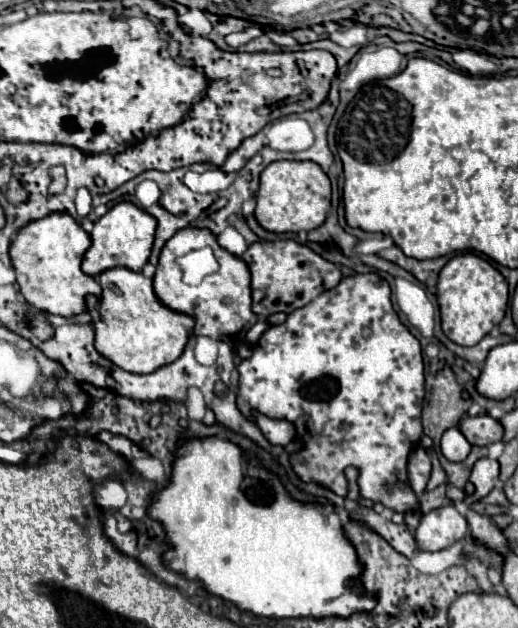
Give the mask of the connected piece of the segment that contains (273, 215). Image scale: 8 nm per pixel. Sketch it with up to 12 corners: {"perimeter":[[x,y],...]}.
{"perimeter":[[314,162],[260,174],[256,220],[268,232],[314,230],[330,180]]}

